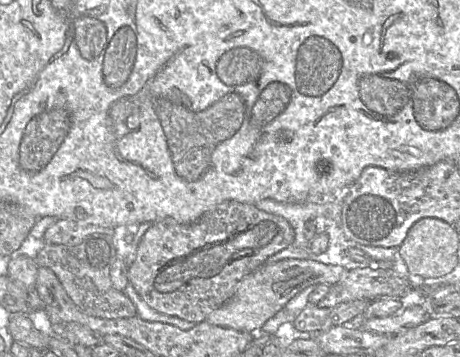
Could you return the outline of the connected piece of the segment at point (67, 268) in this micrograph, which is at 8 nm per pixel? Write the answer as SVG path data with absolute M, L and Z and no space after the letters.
M94 233L78 245L46 244L34 262L38 267L51 269L75 305L87 315L105 318L129 318L137 315L137 309L124 292L114 288L110 268L116 258L113 237Z

